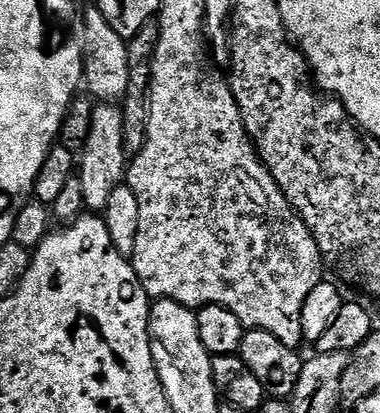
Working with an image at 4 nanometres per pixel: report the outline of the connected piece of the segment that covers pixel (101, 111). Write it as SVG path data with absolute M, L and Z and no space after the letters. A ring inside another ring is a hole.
M115 102L96 103L93 122L89 126L89 138L85 138L77 156L77 175L81 182L84 209L95 214L102 213L103 207L109 202L109 197L113 195L113 190L124 183L128 167L122 107Z

